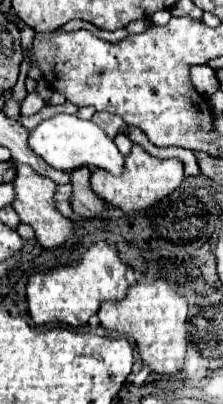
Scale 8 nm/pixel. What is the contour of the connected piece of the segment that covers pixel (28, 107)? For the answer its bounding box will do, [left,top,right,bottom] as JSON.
[22,91,42,116]

